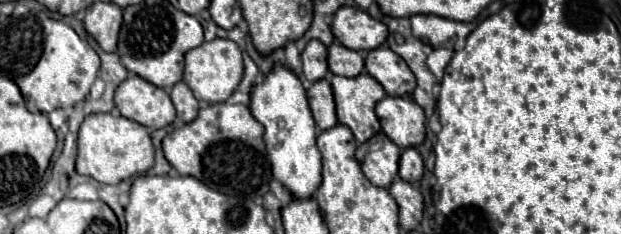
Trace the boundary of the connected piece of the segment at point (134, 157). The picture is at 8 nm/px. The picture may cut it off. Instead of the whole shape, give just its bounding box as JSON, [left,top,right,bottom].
[75,108,153,184]

